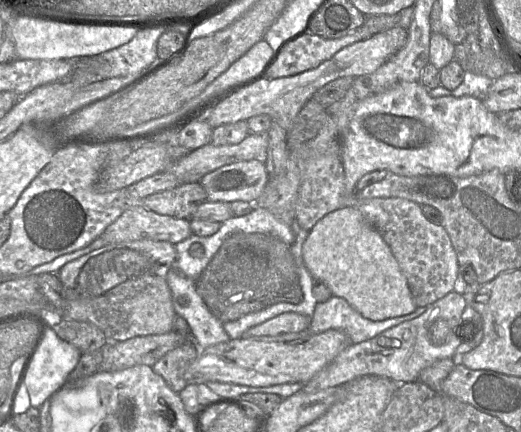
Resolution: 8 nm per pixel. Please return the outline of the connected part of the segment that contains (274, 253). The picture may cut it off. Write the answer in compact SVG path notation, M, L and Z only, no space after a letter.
M226 223L220 224L220 229L212 236L207 237L198 237L198 241L191 243L191 247L199 246L200 252L204 254L202 258L209 257L208 262L206 263L202 273L196 278L194 281L194 286L202 298L203 302L209 309L209 311L221 322L227 323L231 321L235 321L247 314L258 312L263 310L271 305L281 303L281 302L288 302L296 304L301 301L302 299L302 288L299 281L298 271L296 264L294 262L294 258L292 256L290 246L285 244L283 241L278 239L277 237L271 236L269 234L263 233L241 233L237 232L236 227L231 227L230 225L226 225Z

